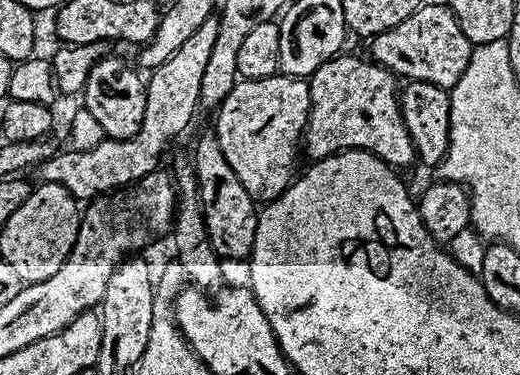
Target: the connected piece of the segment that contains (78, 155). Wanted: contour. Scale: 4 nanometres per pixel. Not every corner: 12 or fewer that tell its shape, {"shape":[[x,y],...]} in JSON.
{"shape":[[211,17],[149,72],[130,139],[59,150],[37,168],[79,201],[159,170],[199,110]]}

